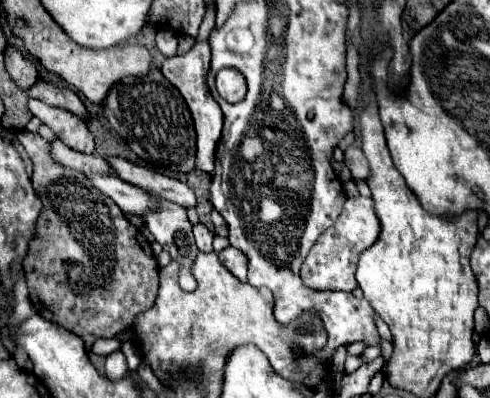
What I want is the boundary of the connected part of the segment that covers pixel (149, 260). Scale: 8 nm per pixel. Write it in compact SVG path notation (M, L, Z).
M26 130L18 134L18 140L34 164L32 186L42 200L38 232L24 258L24 274L34 310L42 318L80 336L86 348L90 348L96 338L114 338L122 330L128 330L140 312L152 308L158 292L158 262L142 232L126 220L110 198L100 190L94 190L86 176L74 176L68 180L68 168L54 162L50 156L48 140Z

